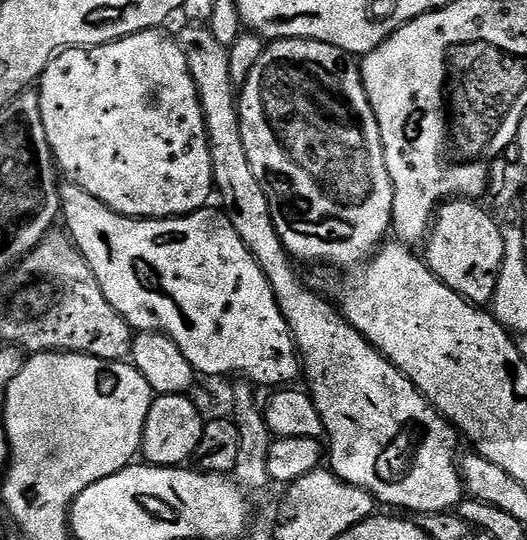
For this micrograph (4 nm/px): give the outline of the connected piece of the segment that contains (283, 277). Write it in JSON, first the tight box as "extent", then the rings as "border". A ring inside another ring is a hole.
{"extent":[175,26,466,514],"border":[[[184,26],[175,37],[182,54],[186,54],[186,66],[190,66],[198,90],[219,203],[230,218],[230,226],[238,230],[238,238],[246,242],[262,274],[266,274],[266,282],[270,282],[270,290],[290,326],[300,353],[303,379],[308,379],[306,391],[324,423],[331,471],[339,480],[365,488],[392,510],[405,508],[408,514],[453,511],[466,496],[457,457],[452,457],[457,429],[348,324],[335,303],[327,304],[318,293],[300,284],[297,265],[284,249],[282,238],[278,238],[266,190],[250,170],[246,146],[242,146],[238,90],[230,78],[228,48],[214,38],[208,26]]]}

